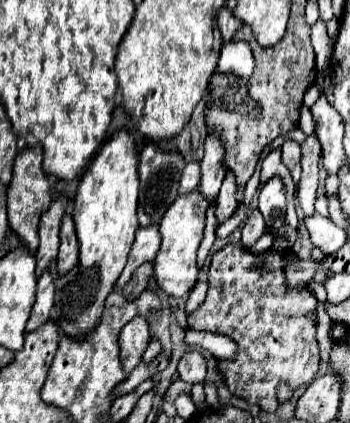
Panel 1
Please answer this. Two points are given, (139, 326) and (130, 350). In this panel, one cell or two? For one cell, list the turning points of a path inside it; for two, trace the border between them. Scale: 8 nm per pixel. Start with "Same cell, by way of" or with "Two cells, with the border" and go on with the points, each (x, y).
Same cell, by way of (128, 335)

